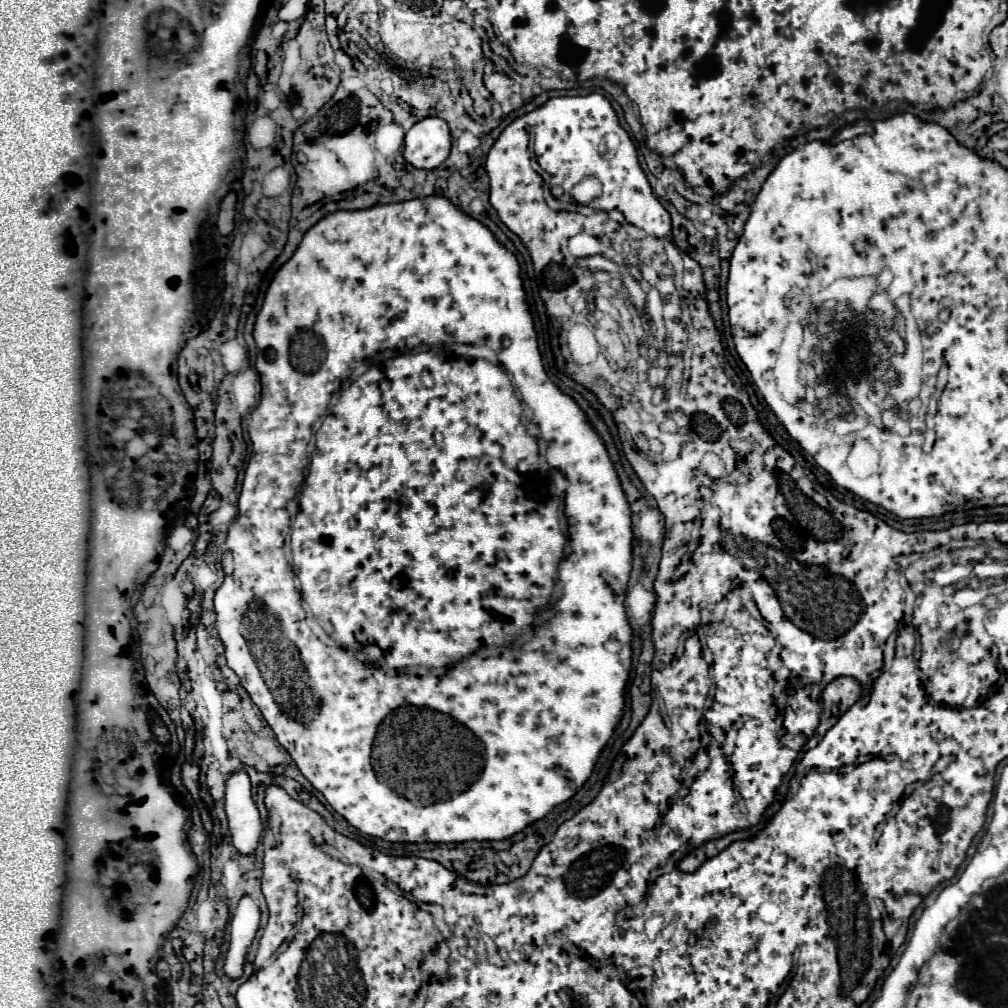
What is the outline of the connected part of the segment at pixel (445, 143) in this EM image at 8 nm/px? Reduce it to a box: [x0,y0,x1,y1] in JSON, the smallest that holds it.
[404,117,450,169]

